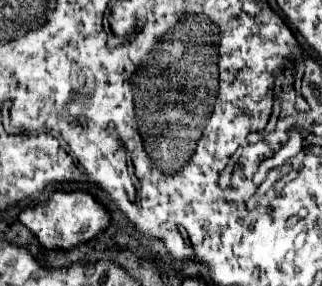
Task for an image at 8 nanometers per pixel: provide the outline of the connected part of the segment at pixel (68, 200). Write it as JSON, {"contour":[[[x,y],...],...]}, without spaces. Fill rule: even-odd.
{"contour":[[[55,192],[47,202],[27,208],[19,214],[21,224],[25,224],[39,240],[45,250],[71,250],[97,238],[109,226],[109,214],[91,194],[85,192]]]}

